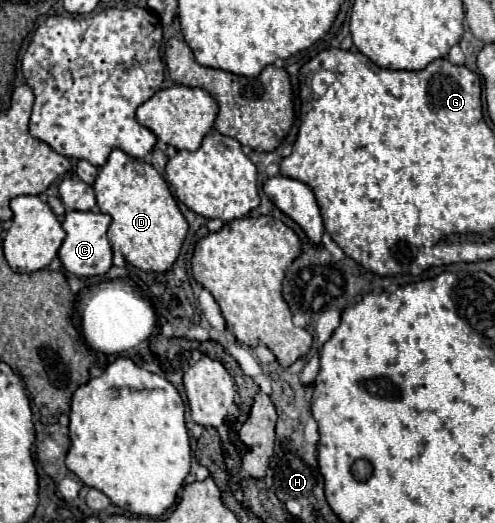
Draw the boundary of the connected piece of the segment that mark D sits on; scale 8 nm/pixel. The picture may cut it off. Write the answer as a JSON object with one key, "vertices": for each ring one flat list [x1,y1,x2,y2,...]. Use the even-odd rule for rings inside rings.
{"vertices":[[112,149,108,161,98,167,98,179,92,187,100,211,112,217,106,233,112,249,122,251,124,259,142,271,170,271,178,259,188,223,180,213,164,177,146,161,134,159,122,149]]}

